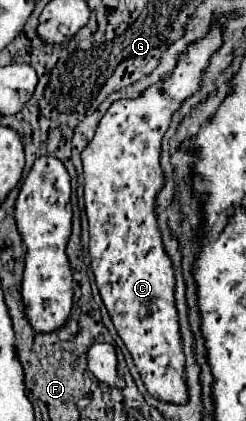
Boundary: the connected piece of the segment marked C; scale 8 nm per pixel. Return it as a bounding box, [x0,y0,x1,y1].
[81,25,221,403]

